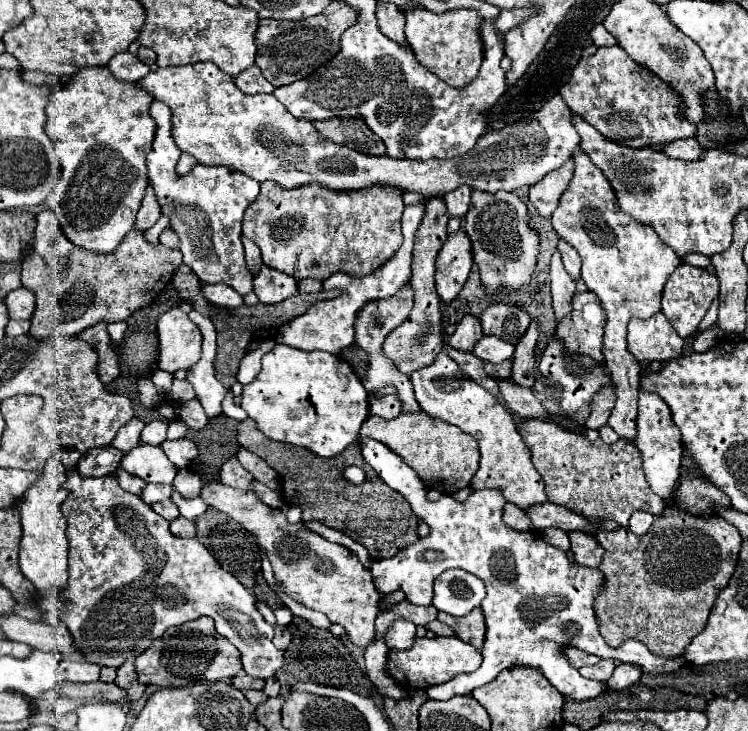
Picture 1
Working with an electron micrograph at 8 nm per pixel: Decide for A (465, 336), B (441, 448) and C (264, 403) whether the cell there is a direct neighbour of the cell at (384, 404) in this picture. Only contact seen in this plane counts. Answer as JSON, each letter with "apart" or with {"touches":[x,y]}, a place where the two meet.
{"A":"apart","B":{"touches":[385,418]},"C":{"touches":[368,405]}}

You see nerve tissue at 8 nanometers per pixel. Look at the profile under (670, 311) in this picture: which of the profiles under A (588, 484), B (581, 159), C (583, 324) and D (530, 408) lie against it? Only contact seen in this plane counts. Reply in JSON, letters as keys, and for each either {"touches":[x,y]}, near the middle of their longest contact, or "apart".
{"A":"apart","B":{"touches":[665,283]},"C":"apart","D":"apart"}

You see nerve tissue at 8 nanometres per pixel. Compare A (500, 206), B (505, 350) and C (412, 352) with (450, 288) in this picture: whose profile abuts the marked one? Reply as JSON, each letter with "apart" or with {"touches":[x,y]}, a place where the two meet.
{"A":{"touches":[470,245]},"B":"apart","C":{"touches":[435,270]}}

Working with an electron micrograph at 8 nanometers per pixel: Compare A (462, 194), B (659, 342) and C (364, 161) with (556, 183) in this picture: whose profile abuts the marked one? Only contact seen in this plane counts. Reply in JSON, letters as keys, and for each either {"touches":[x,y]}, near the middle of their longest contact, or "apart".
{"A":"apart","B":"apart","C":{"touches":[551,171]}}

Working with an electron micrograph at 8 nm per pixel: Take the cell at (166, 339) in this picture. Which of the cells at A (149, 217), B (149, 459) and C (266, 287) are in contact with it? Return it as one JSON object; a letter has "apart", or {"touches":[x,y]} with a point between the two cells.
{"A":"apart","B":"apart","C":"apart"}

